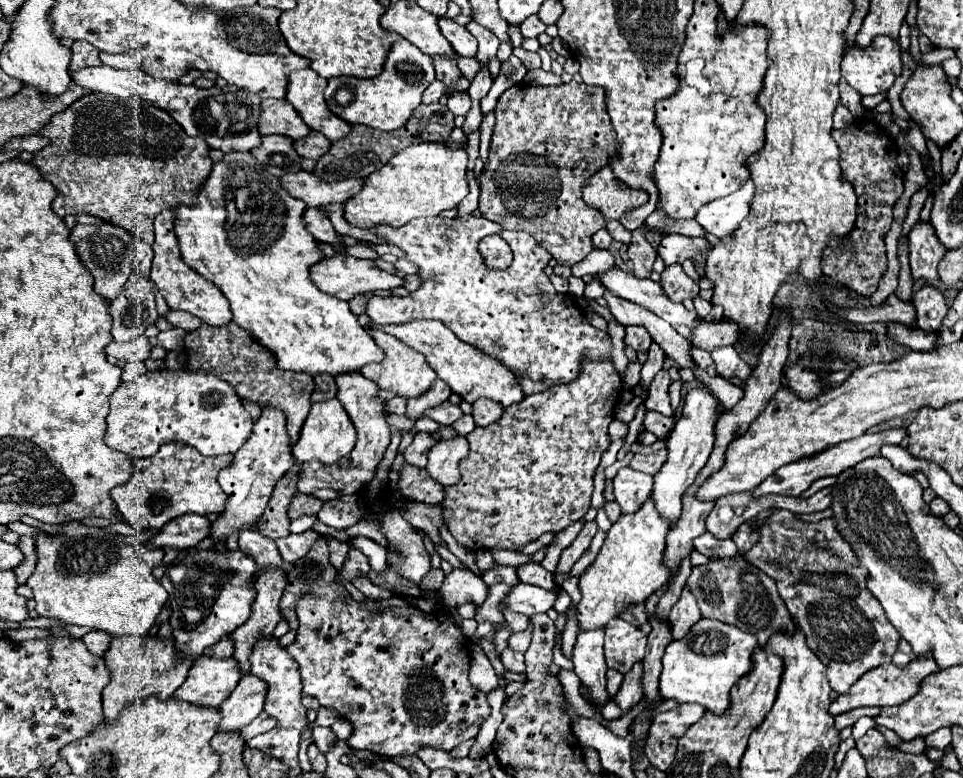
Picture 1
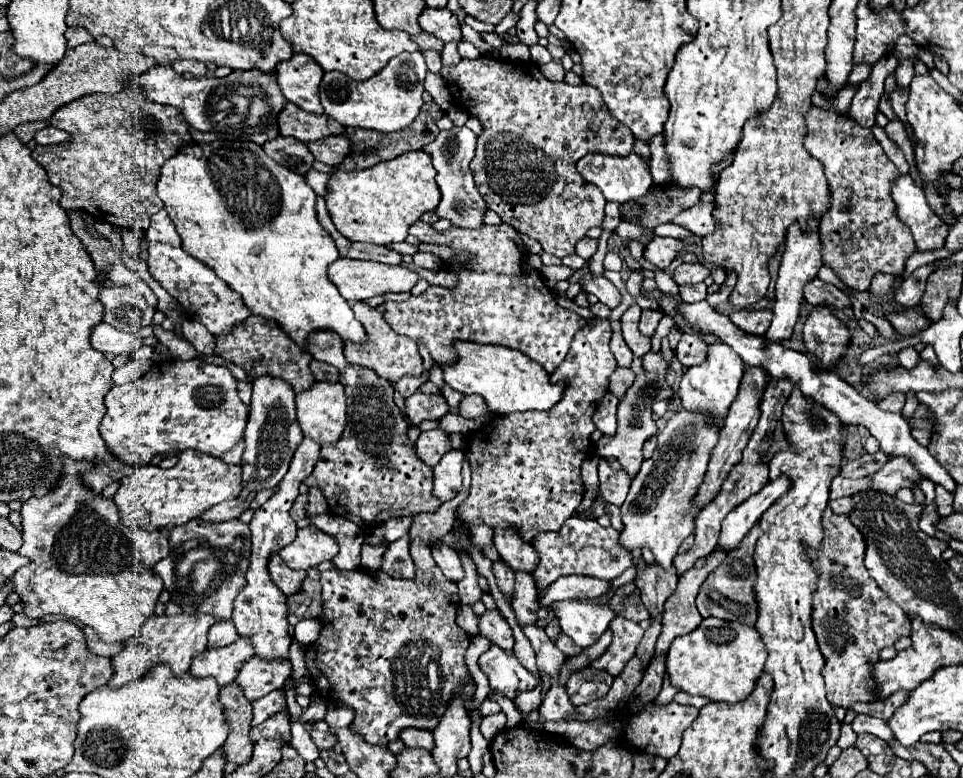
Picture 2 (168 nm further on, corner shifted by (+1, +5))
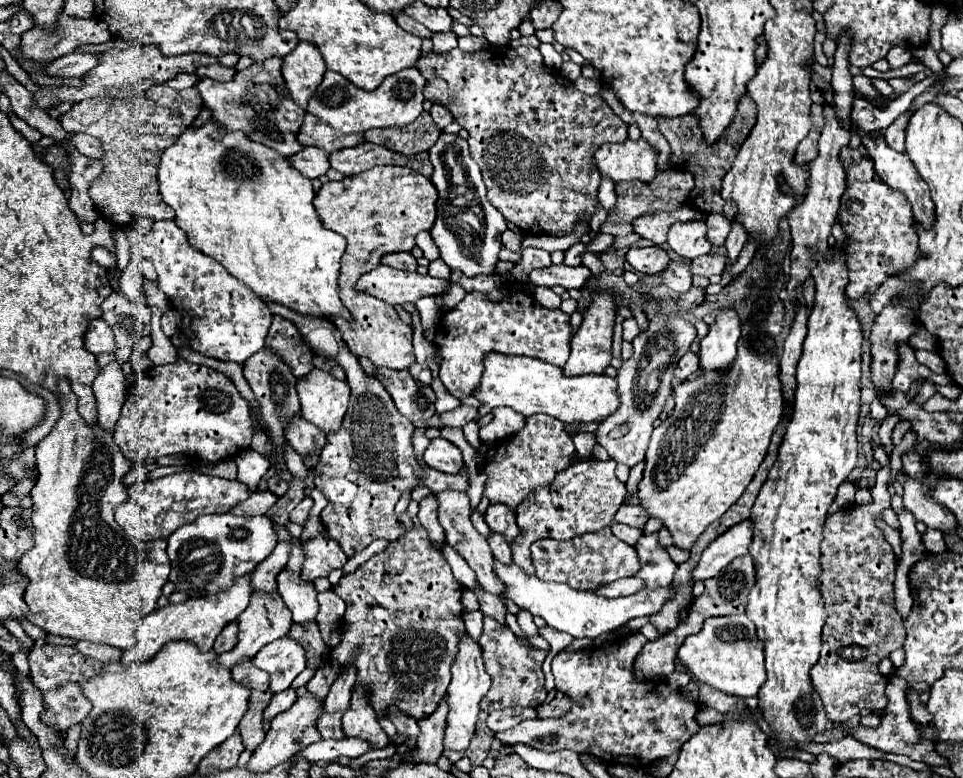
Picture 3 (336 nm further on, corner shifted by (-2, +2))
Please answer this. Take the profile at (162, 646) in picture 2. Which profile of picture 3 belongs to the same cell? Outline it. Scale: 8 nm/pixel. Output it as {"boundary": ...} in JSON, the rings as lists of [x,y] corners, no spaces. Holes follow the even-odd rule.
{"boundary":[[[244,575],[242,579],[238,579],[234,583],[232,589],[226,589],[222,593],[216,595],[208,595],[206,599],[188,599],[186,603],[178,603],[178,605],[166,605],[162,609],[152,611],[150,615],[144,617],[142,625],[138,629],[142,629],[138,641],[134,643],[132,649],[124,651],[122,655],[122,663],[124,665],[132,665],[132,663],[144,663],[150,661],[166,643],[170,641],[192,641],[202,653],[208,653],[212,649],[214,639],[218,637],[218,633],[230,623],[236,621],[238,615],[248,607],[250,603],[250,583],[248,583],[248,575]]]}

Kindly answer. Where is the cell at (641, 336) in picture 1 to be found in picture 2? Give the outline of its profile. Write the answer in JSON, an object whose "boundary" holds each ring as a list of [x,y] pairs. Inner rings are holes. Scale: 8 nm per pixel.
{"boundary":[[[653,308],[643,310],[641,322],[639,322],[639,330],[641,330],[645,336],[653,336],[653,332],[655,332],[655,328],[657,328],[657,322],[659,322],[663,316],[665,316],[665,312],[663,312],[661,308],[657,308],[657,310],[653,310]]]}

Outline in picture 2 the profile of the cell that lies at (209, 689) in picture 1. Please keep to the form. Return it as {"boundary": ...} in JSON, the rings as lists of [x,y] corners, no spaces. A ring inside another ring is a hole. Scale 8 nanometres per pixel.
{"boundary":[[[237,638],[235,644],[227,646],[227,648],[211,648],[201,652],[199,656],[195,656],[193,664],[191,664],[191,674],[205,678],[205,676],[213,676],[217,680],[219,686],[231,684],[237,674],[239,668],[255,654],[255,650],[251,648],[251,644],[247,644],[247,640]]]}

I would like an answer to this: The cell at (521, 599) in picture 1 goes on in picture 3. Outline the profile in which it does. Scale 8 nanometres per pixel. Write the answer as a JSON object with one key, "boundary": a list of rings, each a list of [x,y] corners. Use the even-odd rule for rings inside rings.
{"boundary":[[[626,577],[626,579],[618,579],[612,583],[600,585],[598,589],[594,589],[594,593],[600,597],[624,597],[624,595],[632,595],[640,589],[642,589],[642,581],[638,577]]]}

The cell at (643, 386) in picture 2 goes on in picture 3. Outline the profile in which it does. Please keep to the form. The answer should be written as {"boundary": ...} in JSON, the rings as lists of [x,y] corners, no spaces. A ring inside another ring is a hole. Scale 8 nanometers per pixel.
{"boundary":[[[652,301],[644,307],[644,313],[650,319],[648,331],[640,333],[632,345],[634,355],[632,359],[624,361],[624,365],[618,369],[618,397],[620,407],[598,427],[598,443],[608,451],[608,455],[628,467],[634,467],[638,461],[646,457],[646,449],[650,443],[650,435],[654,431],[652,423],[662,413],[668,397],[672,395],[672,379],[674,379],[674,357],[666,357],[664,347],[680,347],[680,357],[690,349],[696,327],[692,327],[686,319],[680,317],[680,313],[660,315],[658,305]]]}

